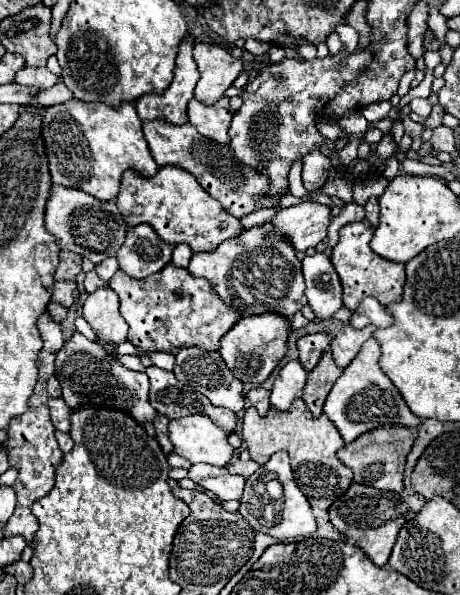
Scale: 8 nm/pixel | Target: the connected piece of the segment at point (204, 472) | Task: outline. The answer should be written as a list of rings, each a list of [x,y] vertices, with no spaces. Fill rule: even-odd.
[[[196,463],[188,469],[188,477],[200,485],[202,489],[210,491],[212,495],[228,501],[240,499],[244,491],[244,477],[228,473],[226,467],[214,467],[206,463]]]

